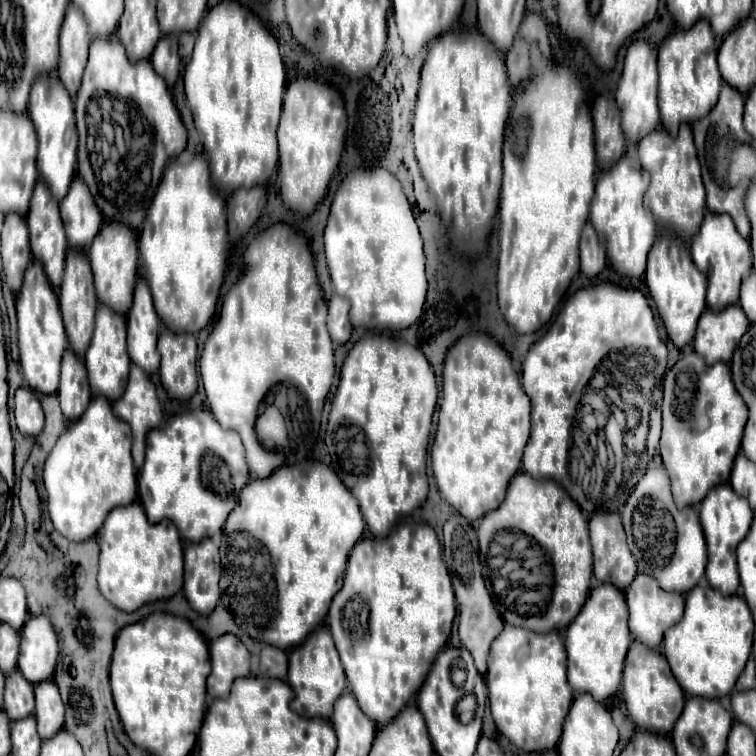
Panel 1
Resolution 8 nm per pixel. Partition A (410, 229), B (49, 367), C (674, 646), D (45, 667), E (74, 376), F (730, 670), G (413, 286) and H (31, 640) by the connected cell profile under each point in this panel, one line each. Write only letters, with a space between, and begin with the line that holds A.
A G
B
C F
D H
E

